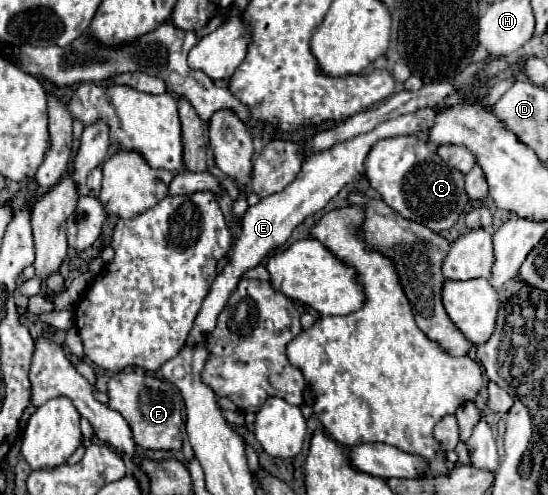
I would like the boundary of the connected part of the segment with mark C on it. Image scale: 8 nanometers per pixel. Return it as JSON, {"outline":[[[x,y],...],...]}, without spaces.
{"outline":[[[395,136],[391,140],[379,140],[379,144],[375,144],[375,148],[371,148],[371,152],[367,154],[367,172],[365,178],[369,180],[371,188],[375,188],[381,198],[393,208],[397,210],[403,218],[407,220],[415,220],[425,224],[427,228],[441,232],[451,228],[457,218],[463,214],[469,198],[467,192],[463,188],[463,174],[459,174],[457,170],[449,168],[447,162],[443,162],[435,148],[429,146],[425,140],[421,140],[419,136]]]}

